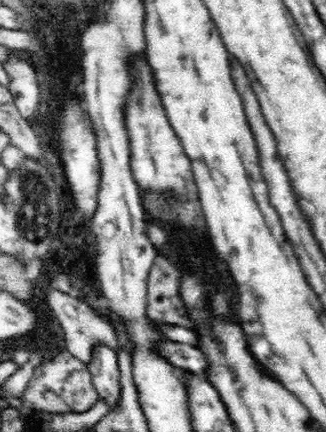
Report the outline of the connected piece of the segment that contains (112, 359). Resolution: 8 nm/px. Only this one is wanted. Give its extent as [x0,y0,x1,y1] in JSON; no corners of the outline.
[88,345,122,412]

